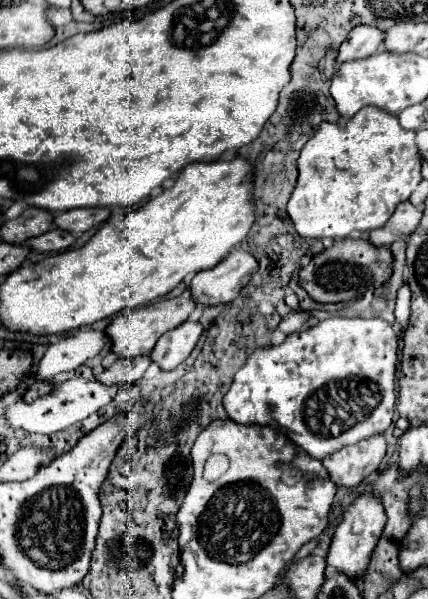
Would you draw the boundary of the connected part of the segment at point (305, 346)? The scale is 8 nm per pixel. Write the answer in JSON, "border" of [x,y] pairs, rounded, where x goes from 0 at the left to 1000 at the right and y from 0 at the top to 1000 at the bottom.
{"border":[[[766,531],[743,544],[678,558],[654,578],[603,581],[551,621],[547,638],[523,661],[533,694],[561,708],[607,708],[659,718],[673,735],[734,765],[836,741],[879,721],[902,721],[921,694],[930,561],[921,544],[893,531]]]}

